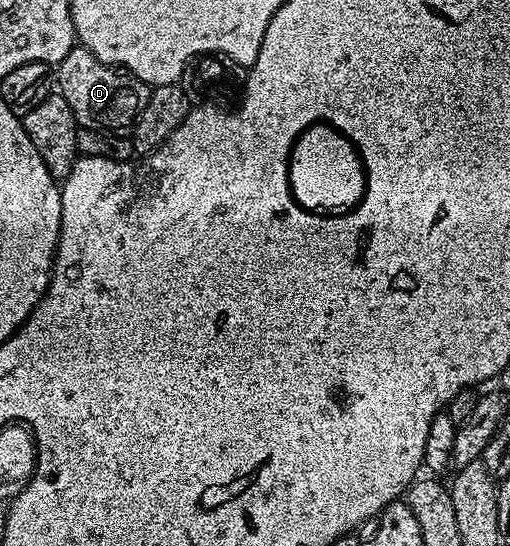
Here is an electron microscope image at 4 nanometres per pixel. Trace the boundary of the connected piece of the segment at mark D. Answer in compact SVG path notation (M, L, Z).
M79 45L72 47L70 53L55 64L54 83L60 86L57 87L58 94L66 97L66 105L70 105L80 127L109 133L124 133L136 124L142 109L146 109L150 90L149 84L143 83L129 71L98 61L90 49Z

